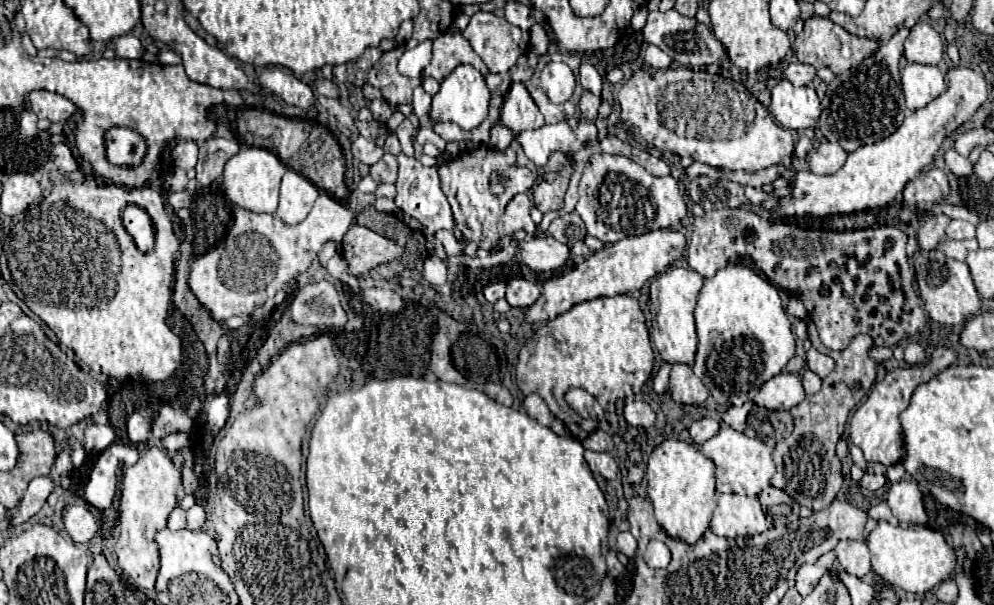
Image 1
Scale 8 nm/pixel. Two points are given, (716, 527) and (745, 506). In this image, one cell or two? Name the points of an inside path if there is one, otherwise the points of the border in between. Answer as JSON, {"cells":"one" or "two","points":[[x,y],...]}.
{"cells":"one","points":[[737,523]]}

